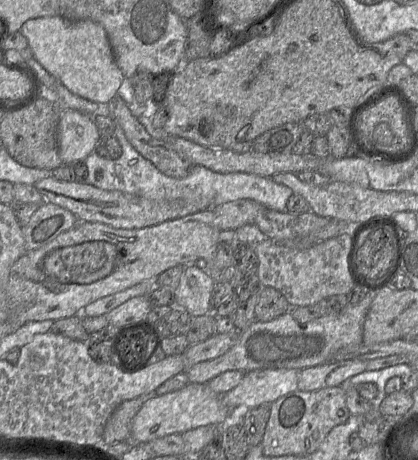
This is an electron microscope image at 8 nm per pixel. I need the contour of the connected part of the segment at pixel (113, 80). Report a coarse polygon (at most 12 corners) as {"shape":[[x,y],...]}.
{"shape":[[61,16],[19,30],[70,92],[107,105],[124,79],[105,29]]}

